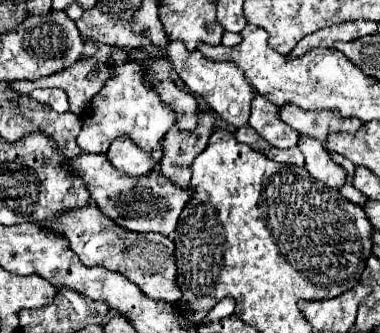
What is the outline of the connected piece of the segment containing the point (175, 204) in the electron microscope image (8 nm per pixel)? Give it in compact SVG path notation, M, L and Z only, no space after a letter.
M79 155L75 159L67 159L65 163L73 175L77 175L85 187L91 193L91 199L97 203L101 213L105 213L109 219L113 219L117 225L129 229L129 231L155 231L163 235L171 235L175 231L177 219L181 209L185 207L187 199L191 199L191 189L177 189L173 183L167 183L167 179L151 171L141 177L125 177L113 165L105 155Z

